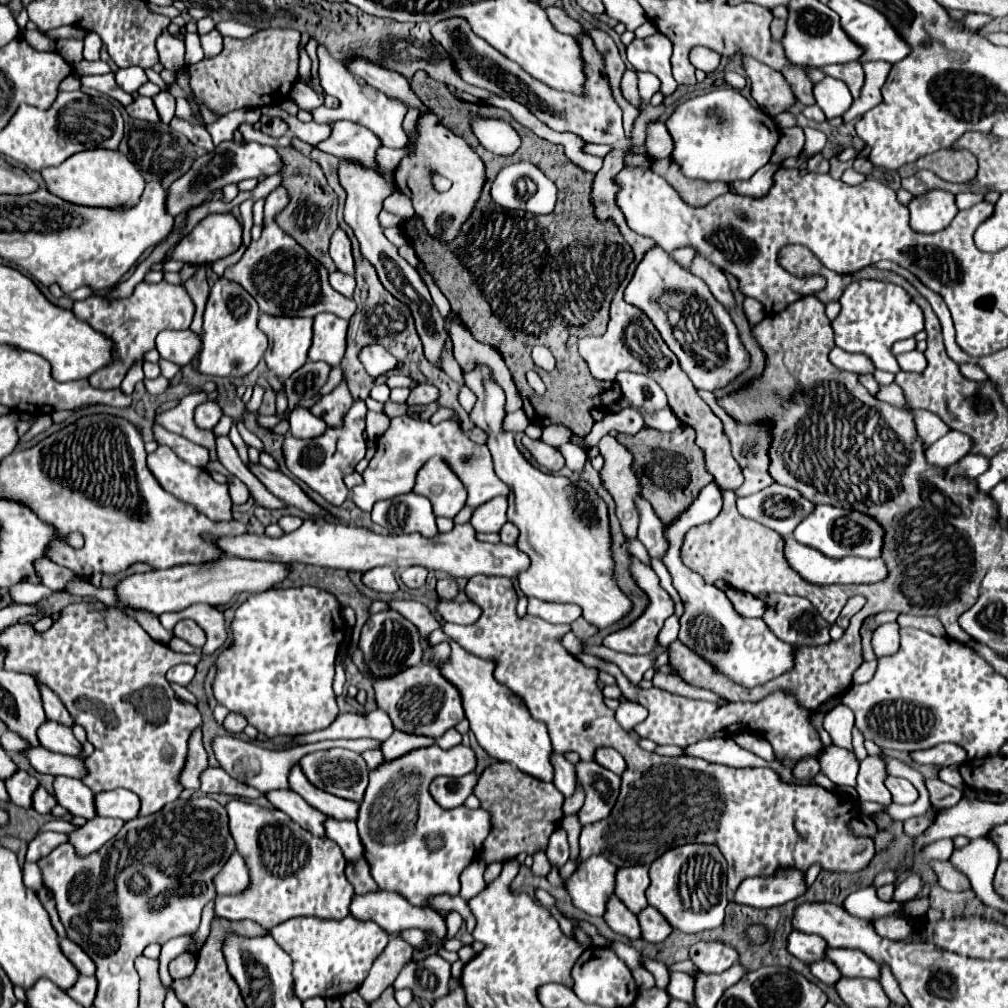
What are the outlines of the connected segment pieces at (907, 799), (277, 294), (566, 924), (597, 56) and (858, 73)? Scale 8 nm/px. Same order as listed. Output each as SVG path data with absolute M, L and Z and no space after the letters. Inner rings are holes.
M889 776L887 788L889 788L889 792L891 792L891 796L893 796L891 800L893 800L895 804L913 804L913 802L919 798L917 788L915 788L909 780L905 780L905 778Z
M275 188L265 202L265 228L259 240L251 242L239 264L227 268L225 278L241 284L259 304L261 312L273 316L317 316L321 312L331 312L339 318L349 320L357 306L353 300L341 296L329 286L327 272L313 256L309 256L291 236L285 236L277 228L273 216L289 202L285 188Z
M547 907L554 918L558 921L562 932L569 938L574 939L572 922L565 918L556 907Z
M461 18L437 22L431 28L431 34L433 40L439 46L443 46L443 50L453 60L453 68L461 76L461 80L477 88L485 88L497 96L509 96L521 102L547 128L553 128L555 132L571 132L579 136L583 142L593 142L593 144L615 146L625 140L623 112L613 98L613 90L605 72L605 60L589 36L585 34L575 36L577 44L581 46L581 60L585 64L585 84L583 84L583 94L571 94L571 92L549 88L539 80L535 80L533 76L529 76L523 68L513 64L493 46L485 44L485 40L481 40L477 34L473 34L469 24L465 24L465 20Z
M853 62L853 64L839 64L839 66L835 64L835 66L823 68L823 70L825 70L829 76L843 80L843 82L849 86L853 98L859 98L861 88L863 88L863 82L865 82L865 72L863 72L863 66L861 66L859 62Z

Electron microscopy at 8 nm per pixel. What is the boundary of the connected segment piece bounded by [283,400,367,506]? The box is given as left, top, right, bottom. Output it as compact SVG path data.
M355 402L351 406L351 410L343 416L343 428L327 428L321 436L317 438L295 438L295 436L285 436L283 442L283 456L285 456L285 464L289 468L289 472L299 478L301 482L305 482L311 490L319 492L329 504L333 506L341 506L349 494L343 478L347 474L351 474L357 466L357 462L365 456L365 438L363 438L363 430L365 430L365 402Z

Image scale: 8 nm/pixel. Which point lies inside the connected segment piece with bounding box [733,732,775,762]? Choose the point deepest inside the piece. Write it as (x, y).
(758, 745)

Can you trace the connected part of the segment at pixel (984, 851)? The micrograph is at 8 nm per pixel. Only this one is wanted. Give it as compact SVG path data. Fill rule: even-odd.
M987 838L971 840L951 856L953 866L971 880L973 892L989 906L997 908L1003 900L993 892L993 874L999 864L999 850Z

